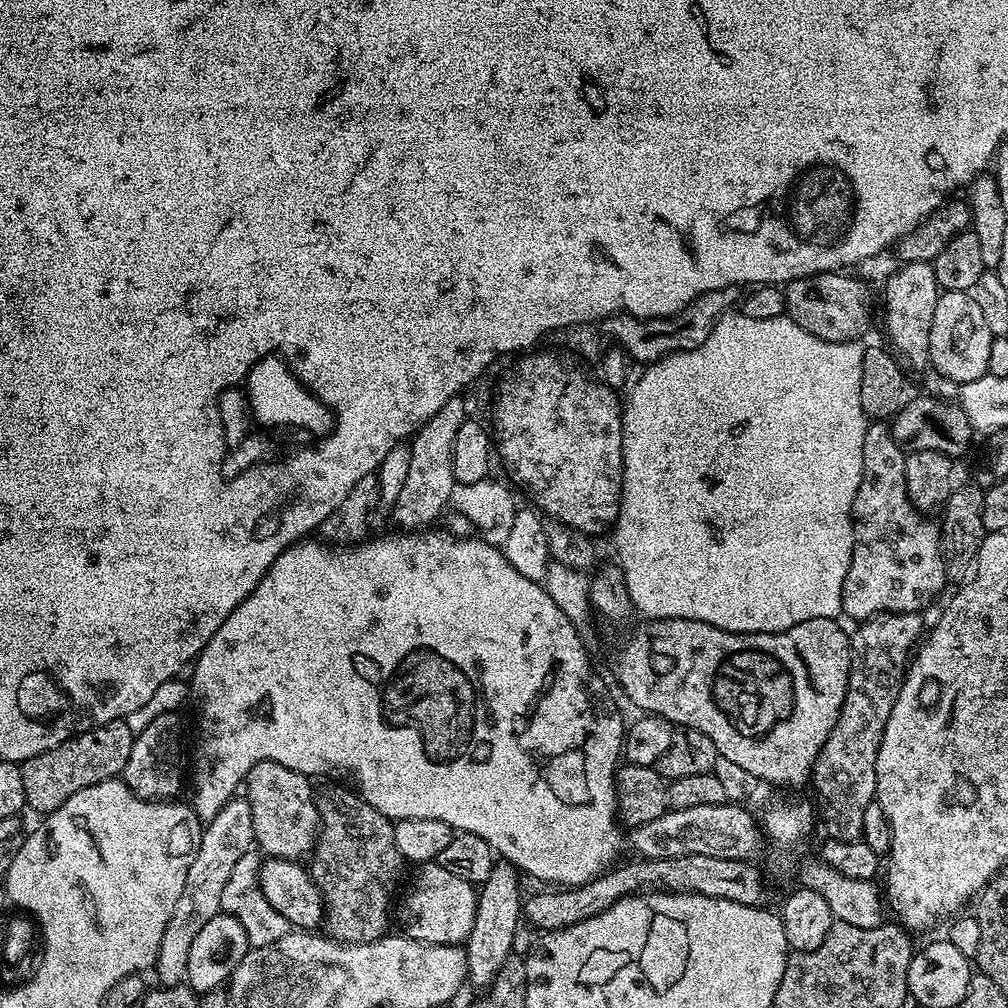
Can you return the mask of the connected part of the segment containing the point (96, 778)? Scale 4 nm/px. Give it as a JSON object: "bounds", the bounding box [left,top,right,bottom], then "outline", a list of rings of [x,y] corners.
{"bounds":[20,719,134,814],"outline":[[[127,719],[111,720],[96,728],[90,728],[87,732],[71,736],[66,742],[23,761],[20,764],[20,773],[22,774],[25,805],[36,812],[47,814],[58,810],[58,806],[62,806],[62,802],[66,802],[66,798],[70,798],[70,794],[78,794],[78,790],[86,790],[86,786],[94,786],[103,780],[117,779],[123,773],[126,762],[130,758],[133,739],[134,734],[130,730]]]}

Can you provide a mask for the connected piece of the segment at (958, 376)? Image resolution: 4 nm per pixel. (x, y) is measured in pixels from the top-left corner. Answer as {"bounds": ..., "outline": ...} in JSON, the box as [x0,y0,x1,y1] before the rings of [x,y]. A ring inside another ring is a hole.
{"bounds":[928,291,990,386],"outline":[[[941,291],[934,309],[934,320],[931,323],[928,359],[931,367],[936,367],[940,376],[953,380],[956,386],[974,382],[974,378],[988,375],[990,362],[990,327],[986,326],[985,316],[975,298],[967,292]]]}

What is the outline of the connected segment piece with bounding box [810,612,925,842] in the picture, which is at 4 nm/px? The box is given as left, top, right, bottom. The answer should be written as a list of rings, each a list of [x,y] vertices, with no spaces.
[[[883,612],[863,621],[857,627],[860,629],[851,633],[852,665],[846,698],[810,777],[810,788],[816,791],[816,800],[820,803],[823,835],[829,840],[850,842],[862,837],[862,817],[866,806],[873,804],[876,798],[876,763],[882,734],[904,685],[910,657],[918,644],[916,635],[925,631],[920,619],[915,612]]]

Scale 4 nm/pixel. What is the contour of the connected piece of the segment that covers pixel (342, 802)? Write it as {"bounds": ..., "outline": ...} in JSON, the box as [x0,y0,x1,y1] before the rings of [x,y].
{"bounds":[310,788,406,944],"outline":[[[344,788],[315,793],[320,823],[310,871],[324,899],[322,924],[325,929],[328,927],[327,935],[346,944],[369,944],[385,935],[392,891],[406,861],[398,854],[398,846],[394,846],[393,821],[374,810],[355,791]]]}

